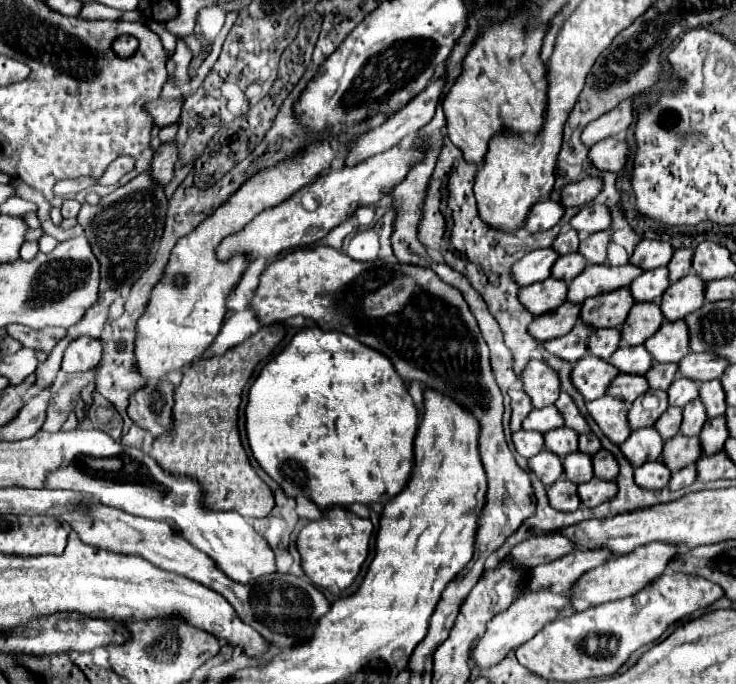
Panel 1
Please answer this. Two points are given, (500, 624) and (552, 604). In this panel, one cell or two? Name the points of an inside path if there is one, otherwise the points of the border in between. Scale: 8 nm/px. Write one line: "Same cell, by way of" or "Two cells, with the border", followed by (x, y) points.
Same cell, by way of (508, 624), (522, 619)

